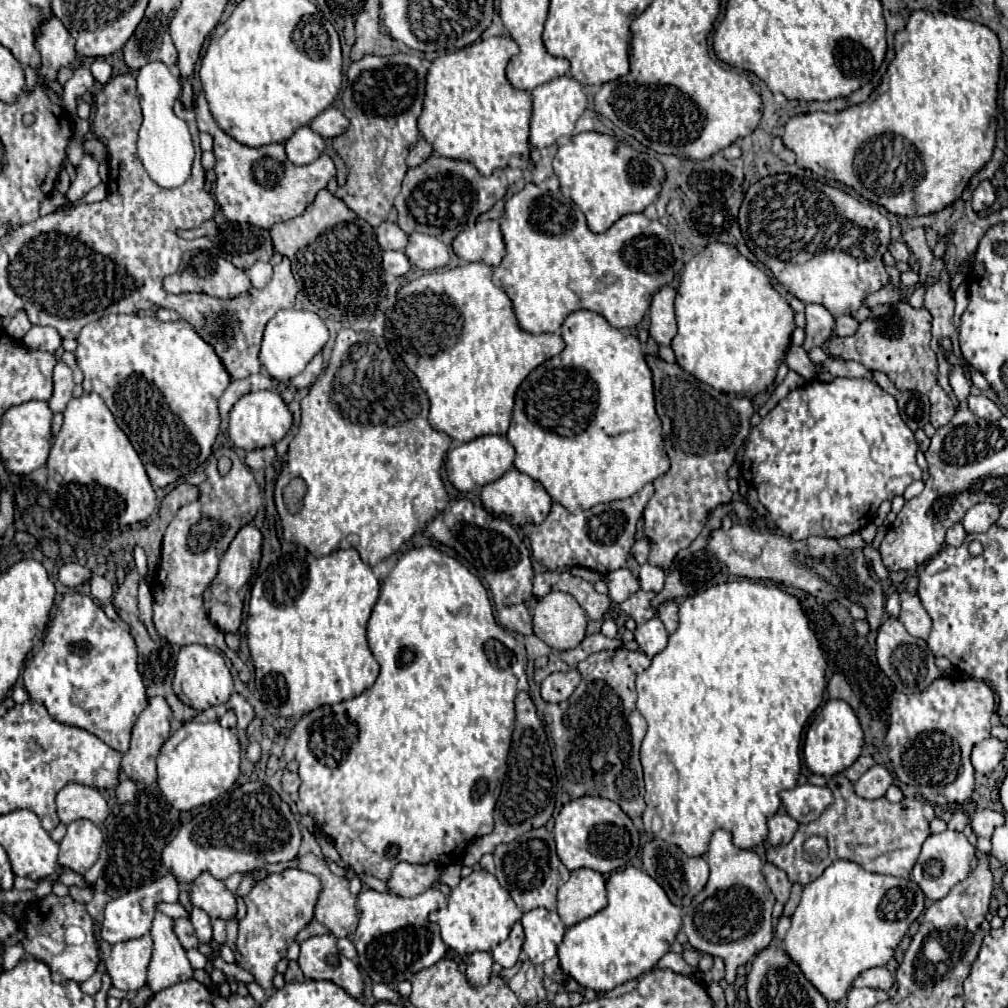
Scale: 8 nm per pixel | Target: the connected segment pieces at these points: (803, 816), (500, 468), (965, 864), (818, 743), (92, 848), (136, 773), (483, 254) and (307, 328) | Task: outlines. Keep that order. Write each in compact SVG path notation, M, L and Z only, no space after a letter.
M805 783L789 791L781 791L781 801L795 821L809 823L833 803L833 793L829 787L815 787L811 783Z
M483 435L469 443L457 445L447 453L447 479L453 483L457 491L473 491L475 487L483 487L485 483L497 481L505 471L513 465L513 445L501 435Z
M943 831L937 835L931 835L921 849L921 855L913 867L913 881L921 887L927 899L939 901L943 899L959 881L967 879L967 875L975 869L977 857L975 847L967 841L967 837L959 831Z
M829 699L825 707L819 711L819 715L811 721L805 733L805 743L803 743L805 763L815 775L823 775L829 779L835 773L841 773L855 763L855 759L861 755L863 743L865 743L863 729L855 711L841 699Z
M87 819L73 821L59 845L59 865L83 875L99 859L103 833Z
M163 697L149 699L147 709L139 715L131 747L123 755L121 767L127 773L129 779L151 785L157 779L155 773L155 757L159 755L159 749L169 739L171 733L171 707Z
M483 221L473 229L461 231L453 241L453 251L463 261L481 261L497 267L505 257L505 241L501 239L499 221Z
M285 309L285 311L279 311L267 323L259 359L273 379L289 381L291 377L295 377L297 373L301 373L305 369L305 365L313 359L313 355L323 349L327 339L329 339L329 331L317 313L299 311L299 309Z

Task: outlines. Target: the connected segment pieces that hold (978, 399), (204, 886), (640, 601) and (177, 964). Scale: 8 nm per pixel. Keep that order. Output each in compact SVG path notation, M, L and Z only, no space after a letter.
M969 395L967 397L967 405L969 405L969 411L973 413L973 415L977 415L977 417L983 417L983 419L987 419L987 421L997 421L999 417L1001 417L1001 411L999 411L999 407L991 401L991 399L987 399L985 395Z
M201 873L191 883L191 903L201 907L211 919L231 919L237 915L235 895L225 887L223 881L209 873Z
M639 589L635 595L631 595L631 597L627 599L627 603L621 603L621 611L623 611L627 617L635 619L637 625L639 625L639 623L645 623L645 621L649 621L649 619L655 617L655 611L653 611L653 607L651 607L651 599L653 599L655 595L657 595L655 591L643 591L643 589Z
M161 911L155 913L153 927L153 957L149 963L147 973L147 985L151 991L161 991L169 985L175 985L179 981L193 977L193 967L187 961L185 949L181 947L175 931L173 931L173 919Z

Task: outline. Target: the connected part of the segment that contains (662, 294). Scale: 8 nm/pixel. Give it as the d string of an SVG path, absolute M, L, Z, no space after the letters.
M671 287L659 289L653 295L653 301L651 301L649 335L659 345L671 345L673 335L677 335L677 321L675 321L673 301L675 301L675 289L671 289Z

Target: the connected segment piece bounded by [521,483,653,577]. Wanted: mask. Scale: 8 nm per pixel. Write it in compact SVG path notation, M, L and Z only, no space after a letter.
M647 483L641 491L637 491L633 497L611 501L603 505L595 505L587 511L567 511L563 505L553 503L551 513L545 517L539 525L523 525L523 535L531 541L531 553L533 559L547 569L557 567L587 567L591 571L607 575L609 571L627 567L633 571L635 577L639 577L639 563L631 555L633 543L635 543L635 527L637 521L643 515L643 509L647 501L653 497L653 485Z

